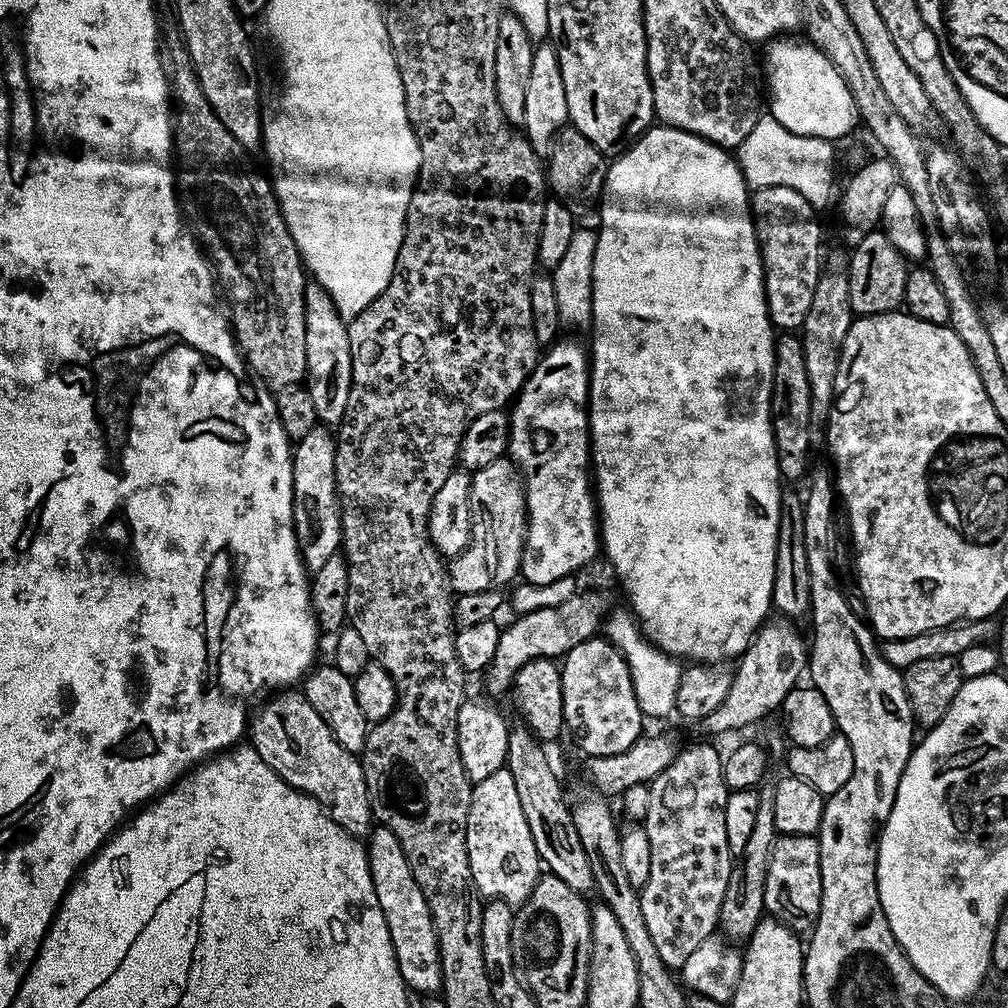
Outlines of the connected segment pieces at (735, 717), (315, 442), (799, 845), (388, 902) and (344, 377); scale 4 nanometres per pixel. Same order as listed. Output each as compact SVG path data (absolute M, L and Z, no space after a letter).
M774 616L766 623L762 624L746 651L737 661L737 668L734 668L730 690L727 692L725 702L722 702L713 714L708 714L704 718L695 721L694 728L702 735L702 738L716 738L720 734L726 734L732 730L740 730L764 717L772 710L776 711L783 705L786 694L792 688L797 687L801 681L800 676L807 671L807 662L810 655L807 641L804 640L799 630L789 617Z
M318 426L310 430L306 438L295 441L292 473L292 525L305 569L313 574L320 571L330 556L339 553L342 548L340 498L336 495L336 441L327 427Z
M780 836L772 847L766 870L765 913L771 919L785 924L793 932L804 934L816 926L821 898L819 839L816 836Z
M383 826L373 827L366 837L366 847L374 894L378 894L378 906L382 906L382 914L390 930L390 942L394 946L394 958L398 962L400 977L413 993L439 993L444 978L438 934L434 930L430 906L426 906L426 898L422 898L418 882L414 882L410 862L406 862L406 854L402 854L402 846L398 838L394 838L394 830Z
M315 282L305 283L306 302L306 360L308 374L306 387L310 402L314 402L314 414L324 426L339 426L346 414L346 402L350 399L352 385L352 359L350 358L350 338L345 320L338 314L330 294Z

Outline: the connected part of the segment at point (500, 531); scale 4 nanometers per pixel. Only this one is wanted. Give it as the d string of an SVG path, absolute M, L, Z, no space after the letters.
M501 458L490 462L490 466L482 466L481 468L475 469L471 473L472 485L470 486L470 514L472 515L472 533L470 534L470 543L466 546L466 550L462 550L462 554L455 557L451 561L450 567L448 568L448 578L450 581L450 587L453 593L459 594L461 592L491 592L493 590L503 589L503 584L508 584L512 579L517 579L520 571L520 559L522 558L522 550L526 543L526 537L528 534L528 518L526 506L526 498L524 497L524 485L522 483L522 477L515 464L512 463L511 459Z

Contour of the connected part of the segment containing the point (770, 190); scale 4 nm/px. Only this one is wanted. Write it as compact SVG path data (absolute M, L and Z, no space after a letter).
M766 186L751 193L750 211L752 221L756 223L756 237L760 239L760 257L764 259L764 296L768 300L768 317L772 320L772 327L776 330L800 330L822 273L817 209L812 208L810 202L798 194L798 190L790 190L790 186Z

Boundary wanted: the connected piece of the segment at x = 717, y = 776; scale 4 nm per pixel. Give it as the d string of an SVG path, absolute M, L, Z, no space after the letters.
M698 743L702 744L692 744L689 748L681 747L672 760L672 764L666 766L666 770L662 770L662 774L658 774L650 781L648 784L650 806L646 806L646 814L642 818L642 826L646 830L646 838L650 842L650 878L646 880L646 886L639 889L642 913L645 914L646 927L650 932L650 937L654 940L659 957L665 966L671 970L683 969L686 958L690 958L690 954L694 954L694 950L698 950L698 946L702 946L702 942L717 931L720 922L720 911L722 910L722 898L726 898L726 882L730 882L730 874L734 863L730 842L726 842L726 802L728 801L730 789L724 784L722 752L719 752L712 745L715 743Z

